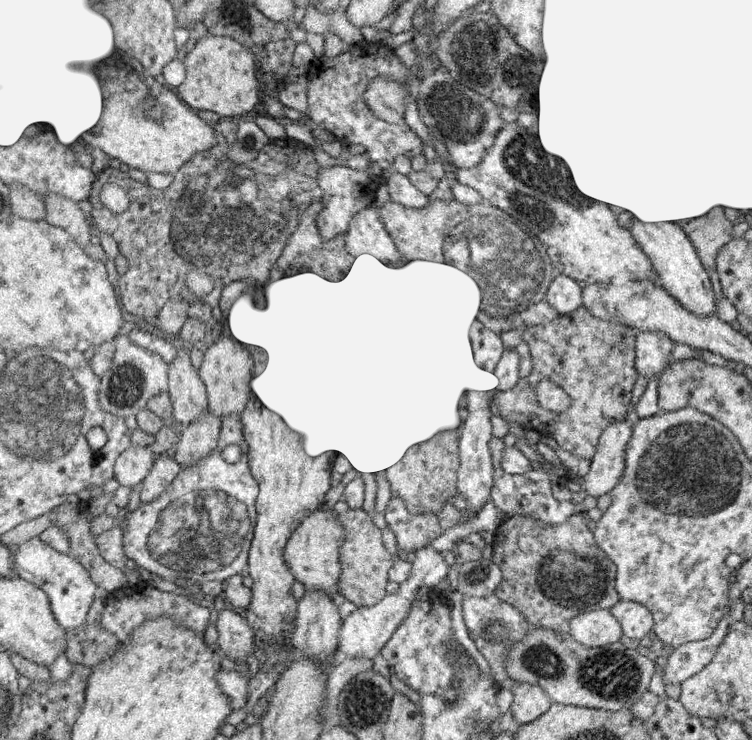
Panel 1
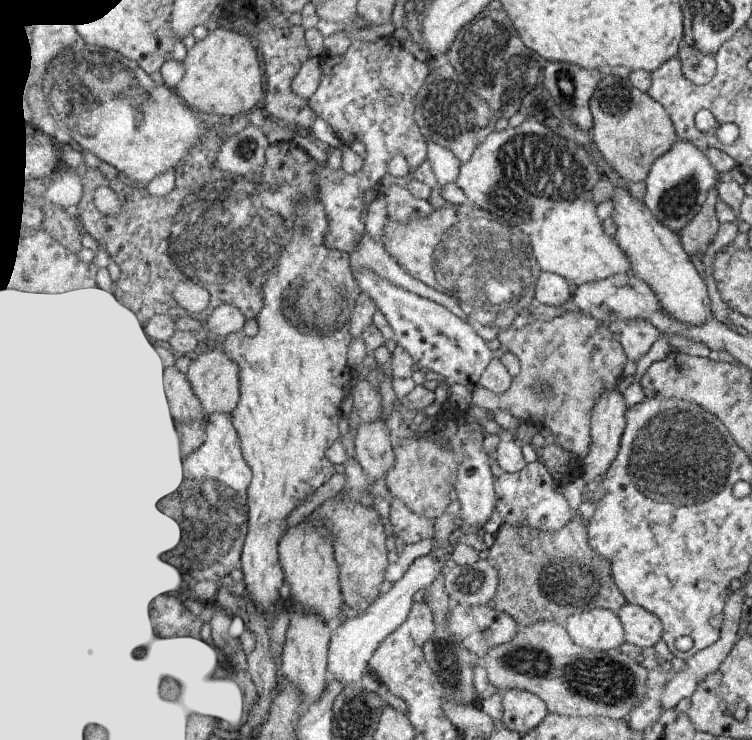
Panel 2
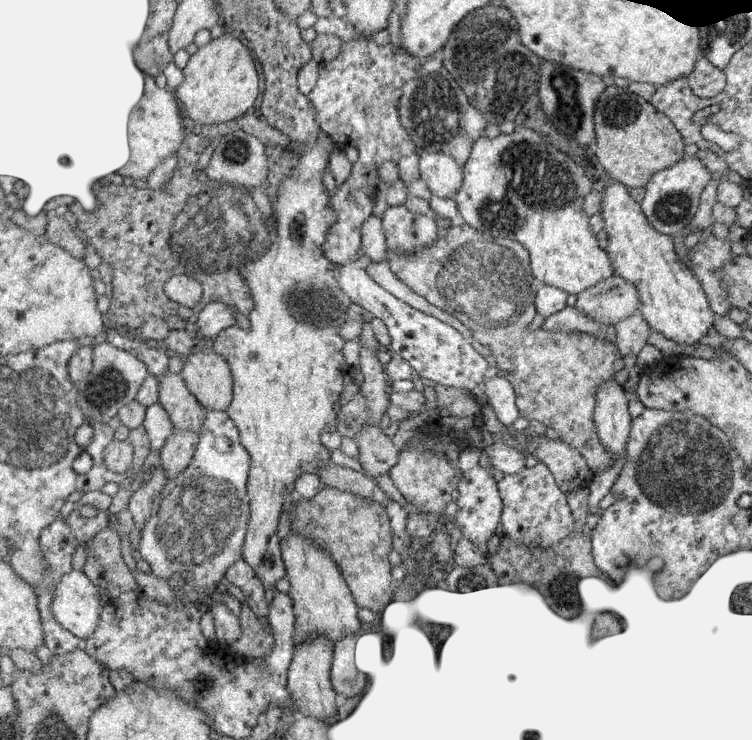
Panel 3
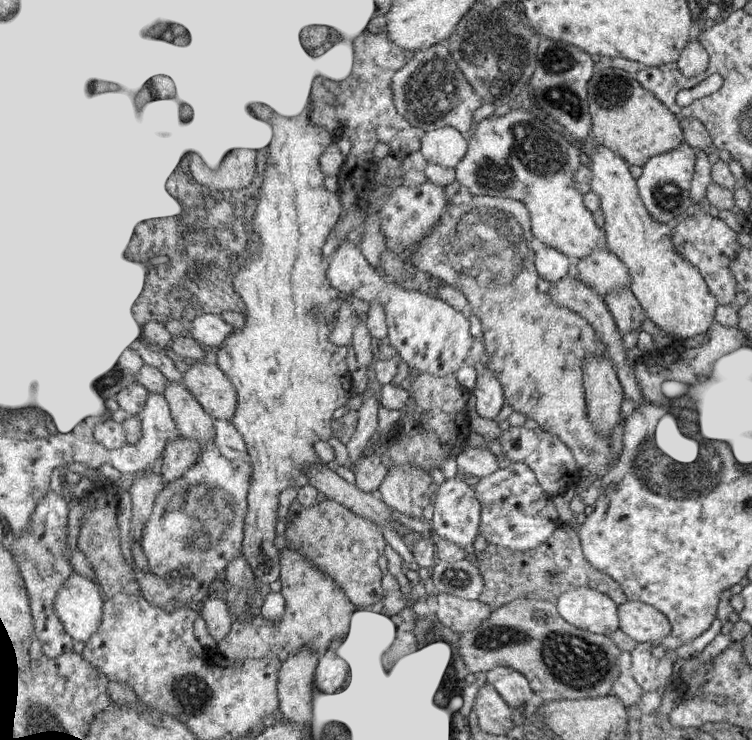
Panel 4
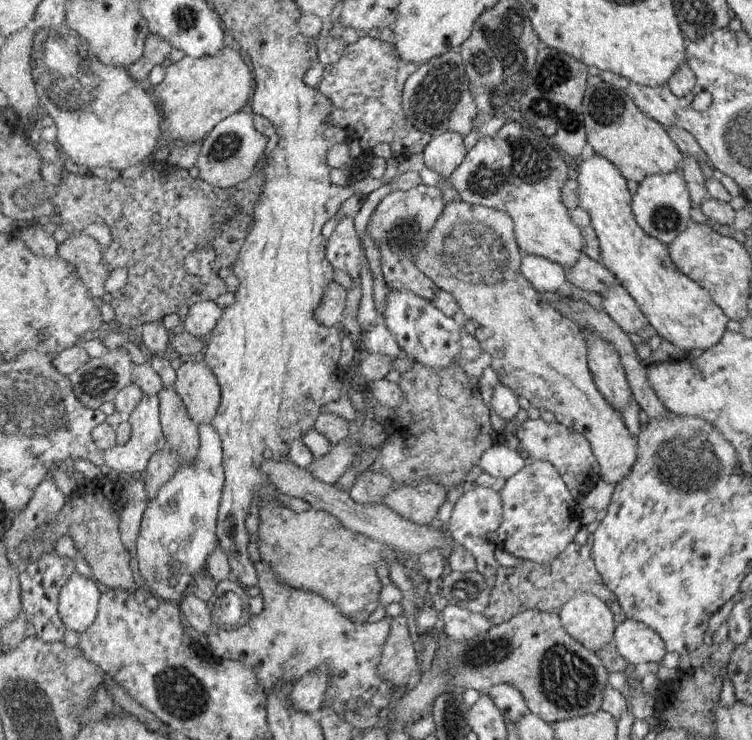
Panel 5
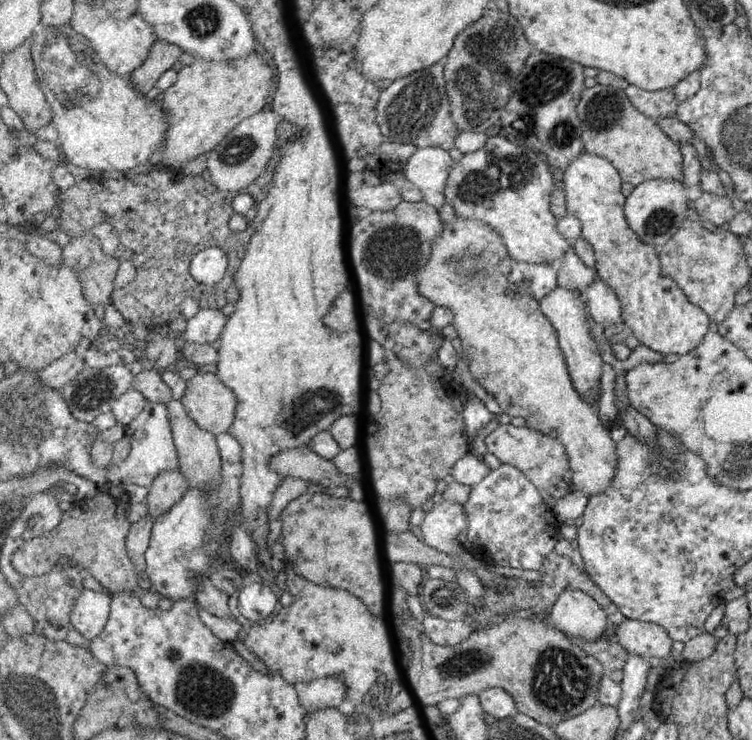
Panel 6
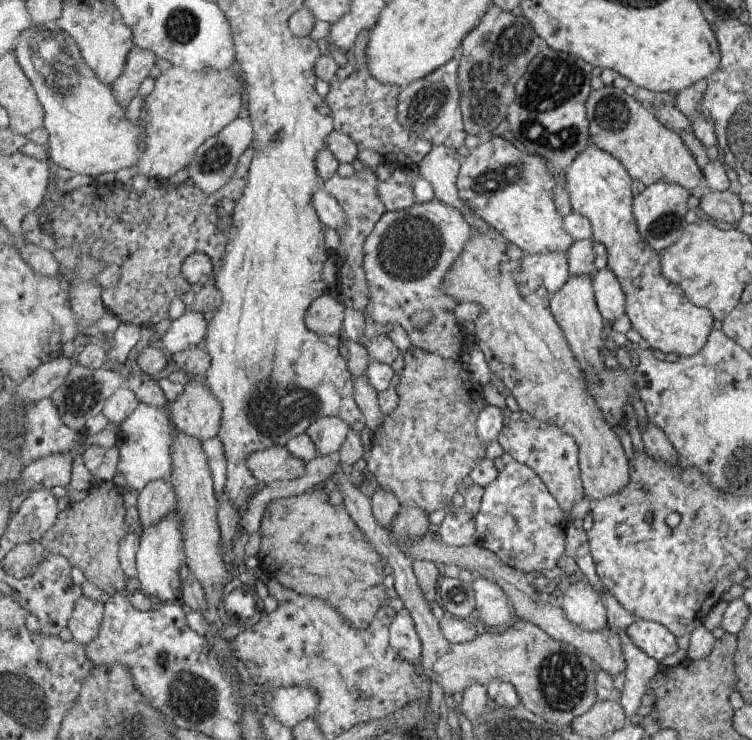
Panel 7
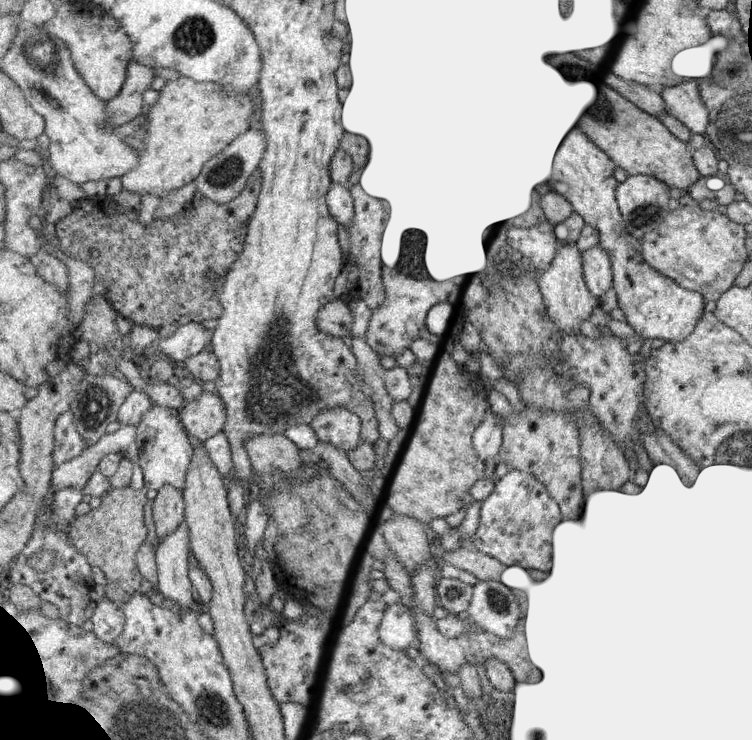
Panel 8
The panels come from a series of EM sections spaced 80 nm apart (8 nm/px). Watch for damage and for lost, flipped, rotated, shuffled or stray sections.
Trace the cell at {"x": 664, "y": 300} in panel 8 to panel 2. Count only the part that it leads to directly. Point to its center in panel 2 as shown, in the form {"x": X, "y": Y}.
{"x": 659, "y": 256}

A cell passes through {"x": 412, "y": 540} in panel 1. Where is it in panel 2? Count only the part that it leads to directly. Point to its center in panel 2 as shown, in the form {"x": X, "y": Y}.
{"x": 410, "y": 528}

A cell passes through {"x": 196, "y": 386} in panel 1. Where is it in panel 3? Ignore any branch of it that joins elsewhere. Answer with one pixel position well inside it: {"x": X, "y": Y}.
{"x": 186, "y": 411}

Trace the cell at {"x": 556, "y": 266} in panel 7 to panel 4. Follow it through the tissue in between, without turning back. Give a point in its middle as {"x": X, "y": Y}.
{"x": 553, "y": 265}

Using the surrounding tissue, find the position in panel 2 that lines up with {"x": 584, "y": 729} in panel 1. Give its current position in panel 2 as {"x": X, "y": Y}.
{"x": 590, "y": 736}

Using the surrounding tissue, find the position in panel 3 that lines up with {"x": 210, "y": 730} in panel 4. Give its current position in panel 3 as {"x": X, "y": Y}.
{"x": 218, "y": 727}

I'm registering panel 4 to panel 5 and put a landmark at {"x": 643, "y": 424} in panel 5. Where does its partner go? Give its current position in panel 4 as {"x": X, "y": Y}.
{"x": 629, "y": 425}

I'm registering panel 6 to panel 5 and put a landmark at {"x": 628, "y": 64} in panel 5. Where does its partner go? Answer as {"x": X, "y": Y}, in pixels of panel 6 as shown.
{"x": 629, "y": 64}

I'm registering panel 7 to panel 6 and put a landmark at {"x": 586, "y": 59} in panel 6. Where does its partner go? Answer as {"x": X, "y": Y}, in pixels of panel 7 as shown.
{"x": 593, "y": 58}

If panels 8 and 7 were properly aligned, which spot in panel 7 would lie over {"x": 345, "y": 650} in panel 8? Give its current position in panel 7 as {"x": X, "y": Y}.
{"x": 360, "y": 655}

